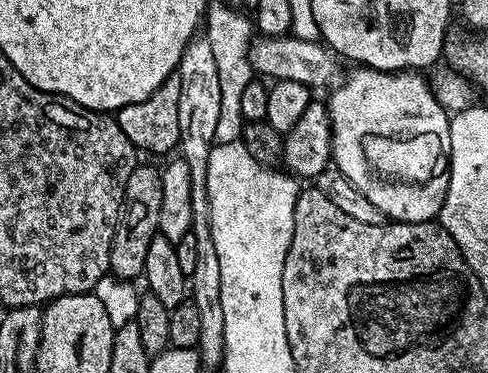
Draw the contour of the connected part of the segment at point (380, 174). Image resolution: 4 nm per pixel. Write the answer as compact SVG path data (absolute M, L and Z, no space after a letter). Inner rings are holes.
M357 68L354 70L357 71L345 83L342 81L332 91L334 94L330 98L327 98L329 126L333 129L332 165L339 172L343 172L343 176L347 176L347 180L351 180L351 184L355 184L355 188L359 188L359 192L363 192L363 196L367 196L367 200L371 200L371 204L375 204L375 208L379 208L379 212L383 212L386 219L394 222L434 221L440 215L441 205L444 204L445 197L449 191L449 153L451 152L451 132L449 131L449 119L451 115L449 111L445 110L439 104L439 100L433 94L432 85L426 79L424 82L420 78L422 76L420 73L371 70L368 68Z

